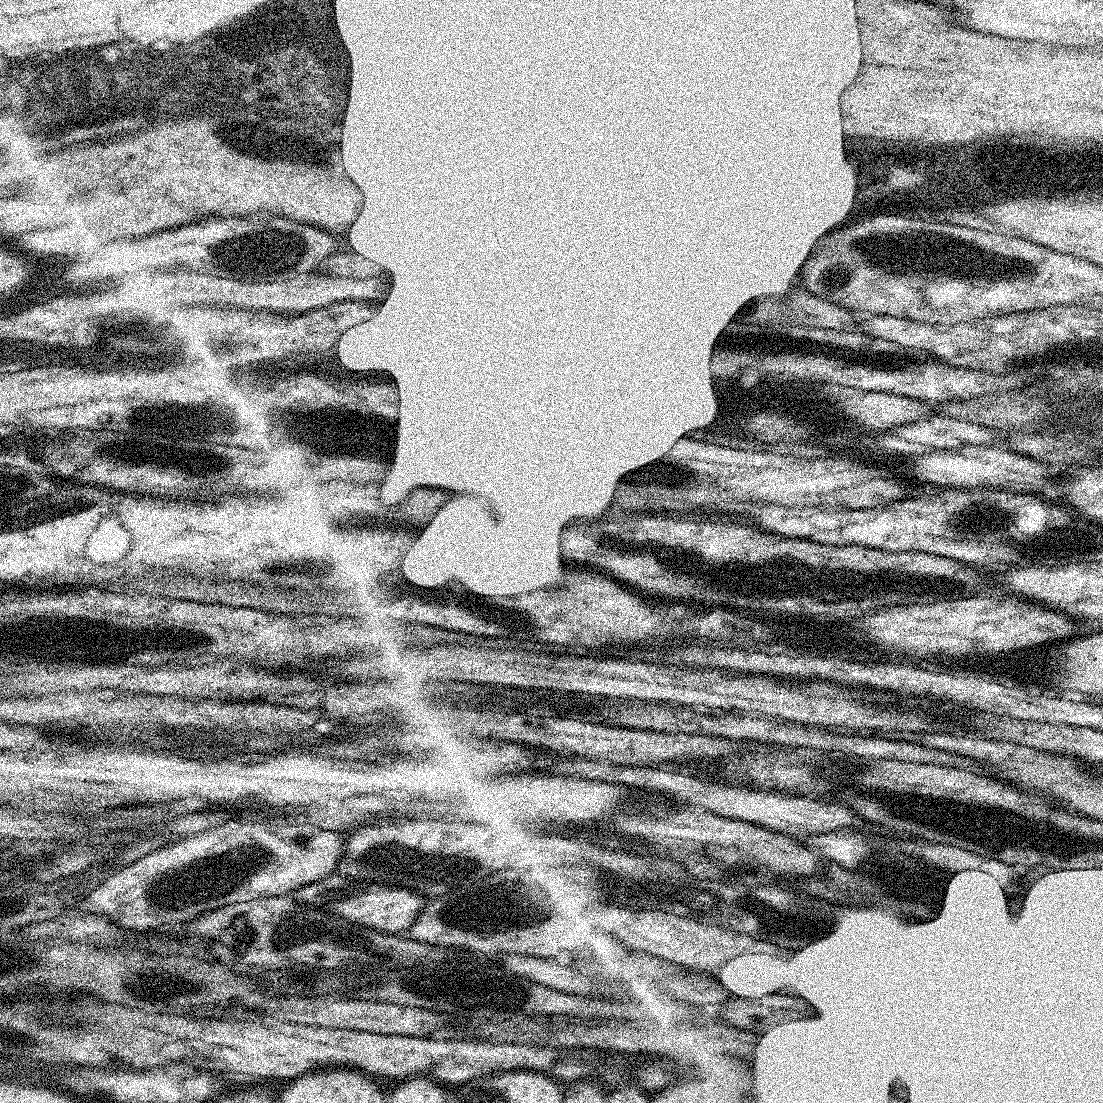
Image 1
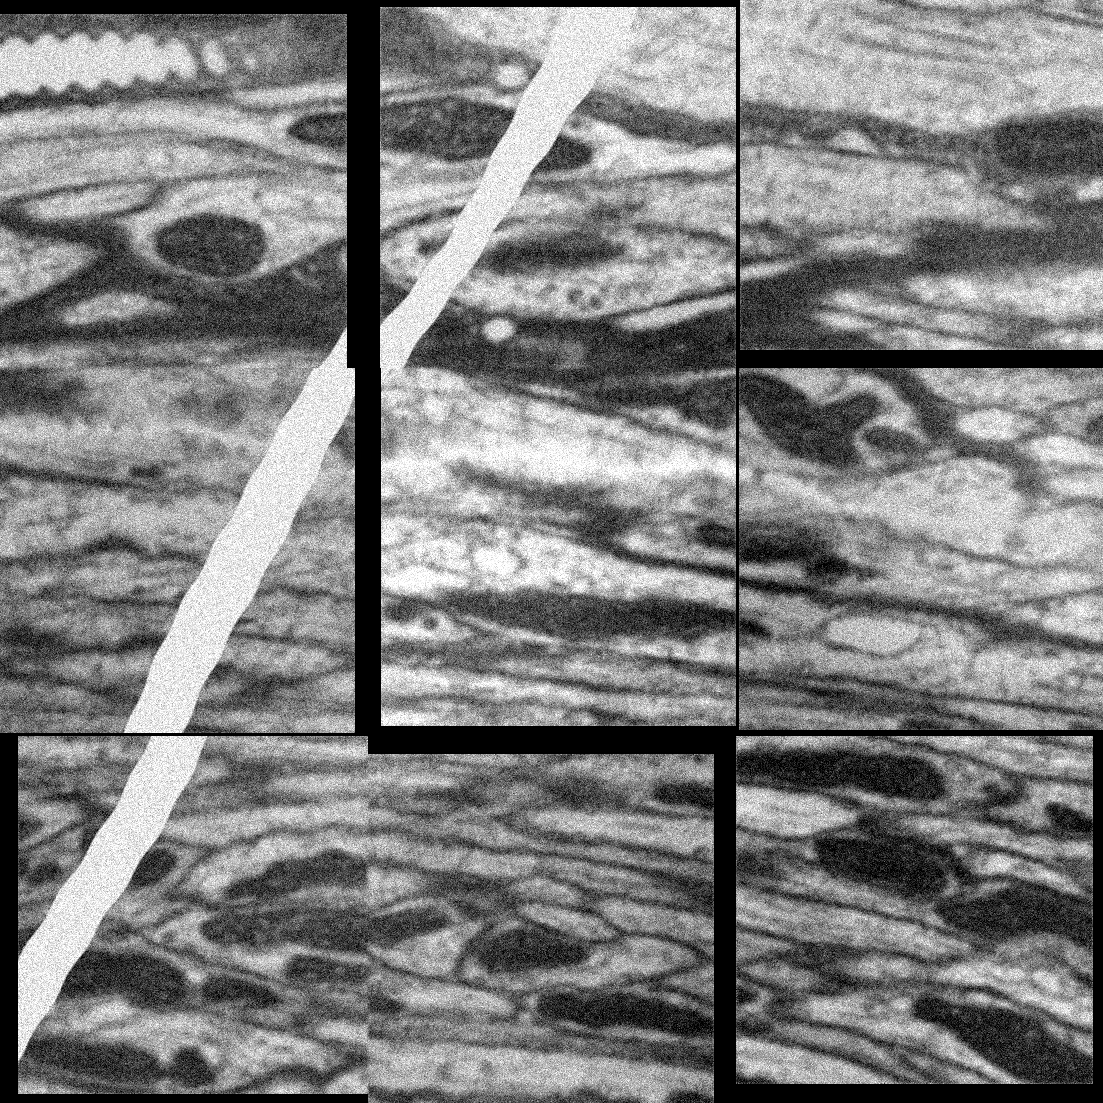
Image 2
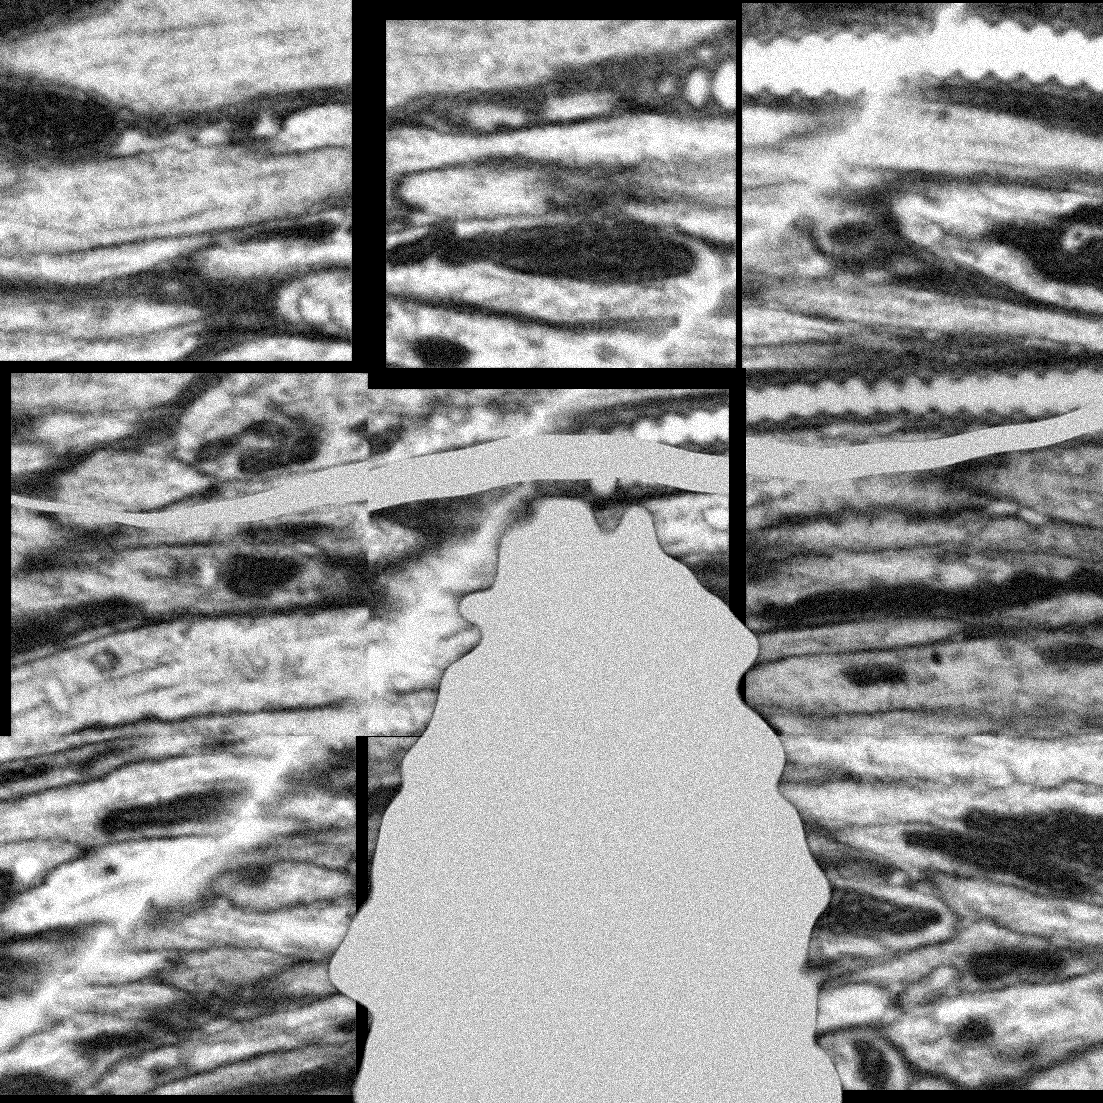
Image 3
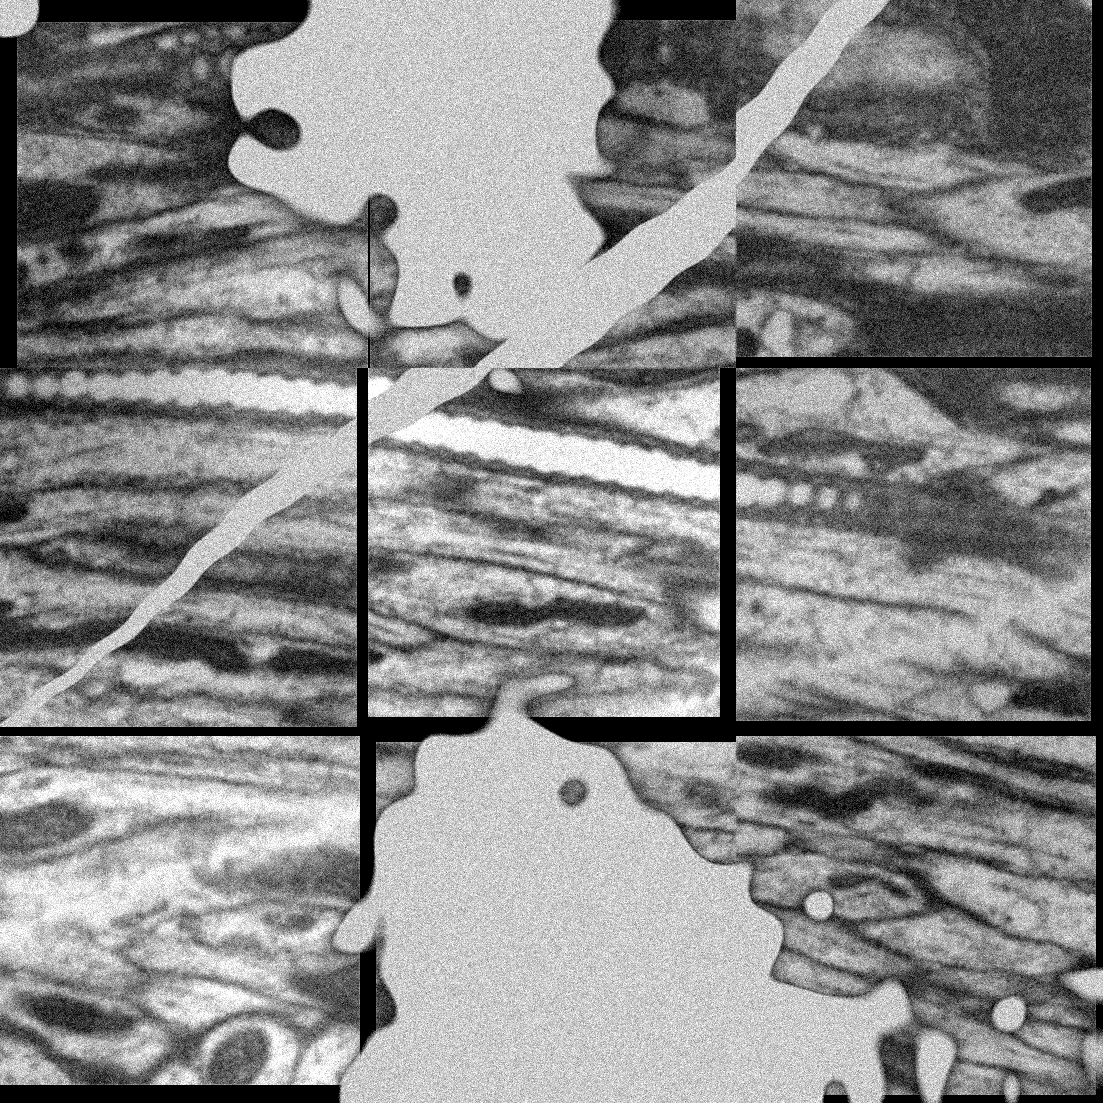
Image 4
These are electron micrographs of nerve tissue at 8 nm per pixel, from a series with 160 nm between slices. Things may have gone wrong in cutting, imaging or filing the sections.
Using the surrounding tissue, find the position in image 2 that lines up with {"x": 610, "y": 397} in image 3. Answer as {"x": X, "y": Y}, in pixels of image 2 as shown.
{"x": 519, "y": 400}

